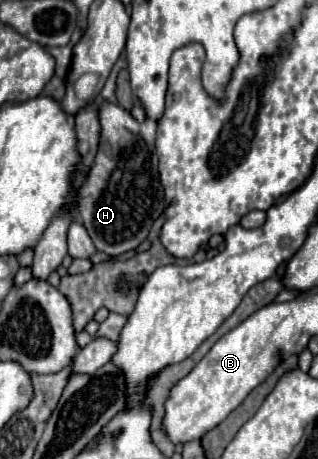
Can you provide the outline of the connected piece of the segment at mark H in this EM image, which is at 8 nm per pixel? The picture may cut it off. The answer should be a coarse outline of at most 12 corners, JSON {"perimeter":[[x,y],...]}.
{"perimeter":[[106,99],[78,217],[134,251],[164,211],[156,123]]}

